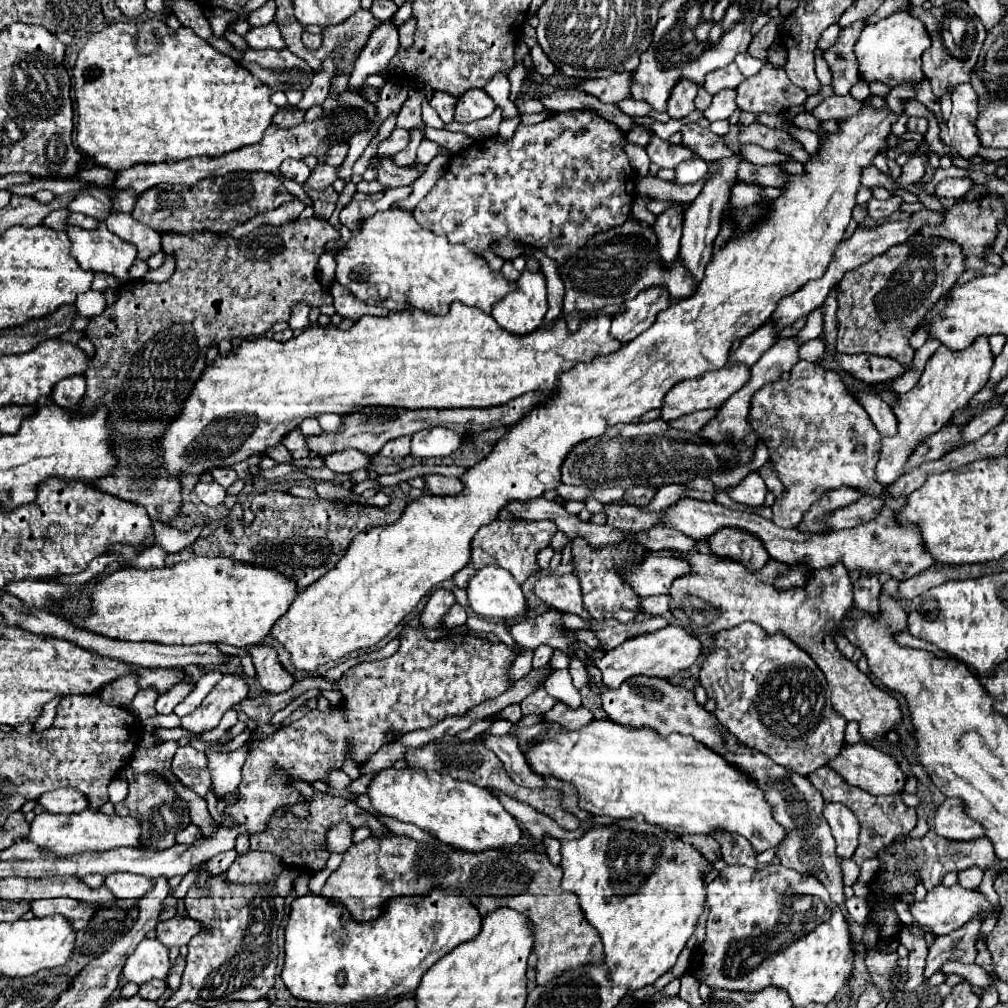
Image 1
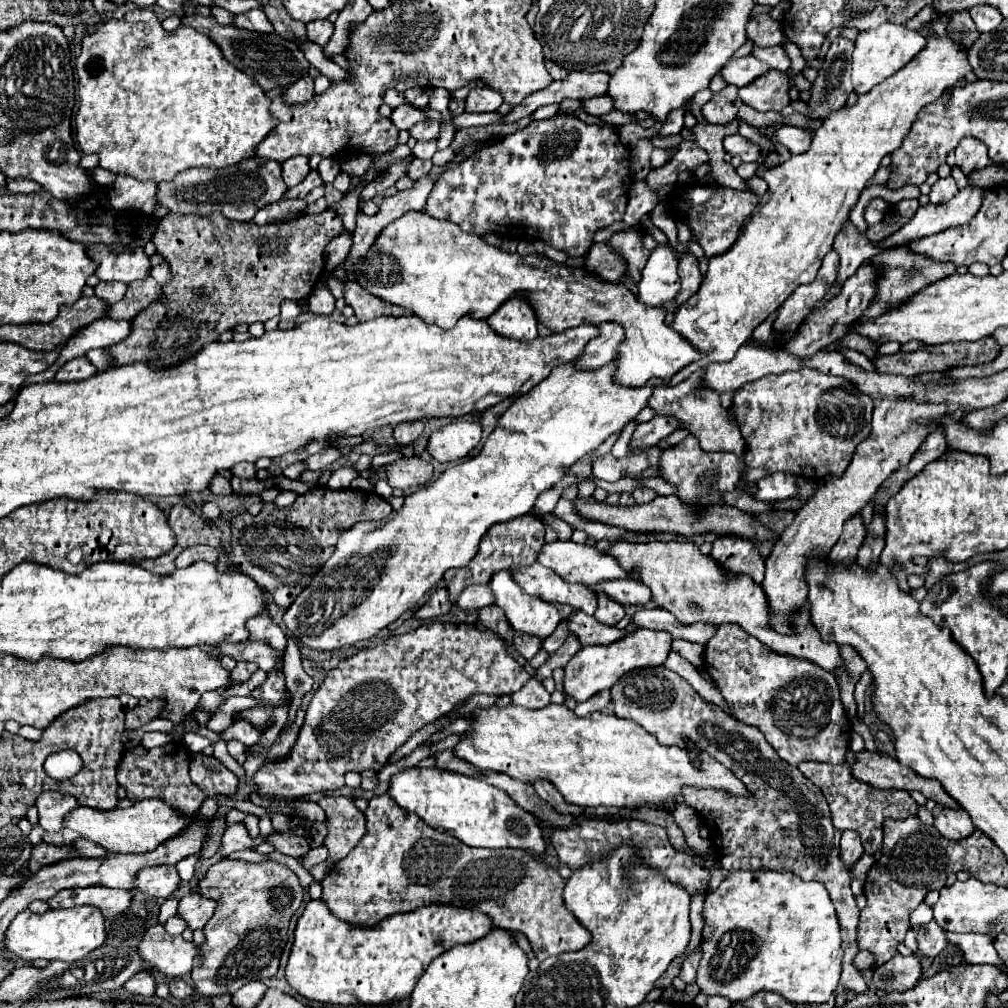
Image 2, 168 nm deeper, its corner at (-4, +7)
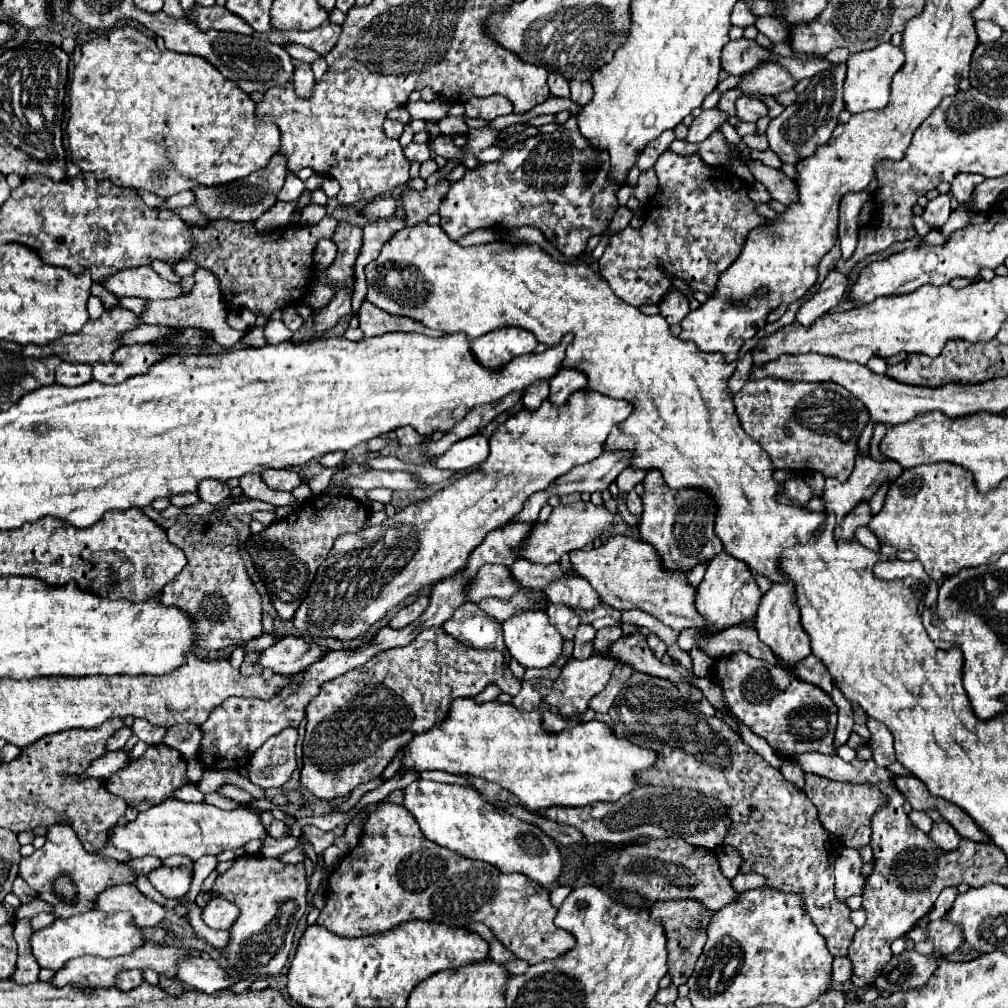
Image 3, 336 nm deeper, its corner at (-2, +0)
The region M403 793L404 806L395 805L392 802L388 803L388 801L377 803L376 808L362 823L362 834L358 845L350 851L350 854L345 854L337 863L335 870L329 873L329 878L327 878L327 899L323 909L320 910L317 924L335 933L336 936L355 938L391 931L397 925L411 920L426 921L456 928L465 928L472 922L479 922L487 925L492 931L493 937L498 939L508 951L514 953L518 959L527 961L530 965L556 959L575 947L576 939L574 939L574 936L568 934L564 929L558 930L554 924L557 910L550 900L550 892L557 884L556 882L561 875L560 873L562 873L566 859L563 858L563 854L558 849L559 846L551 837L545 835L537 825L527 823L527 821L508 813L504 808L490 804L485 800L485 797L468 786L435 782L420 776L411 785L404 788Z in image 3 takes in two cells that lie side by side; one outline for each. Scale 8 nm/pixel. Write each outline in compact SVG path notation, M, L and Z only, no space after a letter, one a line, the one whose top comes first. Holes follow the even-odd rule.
M420 776L404 788L403 793L405 808L414 815L429 841L468 859L489 863L504 874L522 873L545 891L555 888L566 859L557 843L537 825L490 804L468 786L435 782Z
M382 801L362 823L362 834L358 845L345 854L335 870L327 878L327 899L320 910L317 924L336 936L355 938L375 935L395 929L411 920L426 921L465 928L472 922L479 922L492 931L508 951L530 965L561 957L576 945L572 934L554 924L557 910L550 900L550 892L540 888L535 881L522 873L504 874L484 861L468 859L441 847L422 834L414 815L405 806Z

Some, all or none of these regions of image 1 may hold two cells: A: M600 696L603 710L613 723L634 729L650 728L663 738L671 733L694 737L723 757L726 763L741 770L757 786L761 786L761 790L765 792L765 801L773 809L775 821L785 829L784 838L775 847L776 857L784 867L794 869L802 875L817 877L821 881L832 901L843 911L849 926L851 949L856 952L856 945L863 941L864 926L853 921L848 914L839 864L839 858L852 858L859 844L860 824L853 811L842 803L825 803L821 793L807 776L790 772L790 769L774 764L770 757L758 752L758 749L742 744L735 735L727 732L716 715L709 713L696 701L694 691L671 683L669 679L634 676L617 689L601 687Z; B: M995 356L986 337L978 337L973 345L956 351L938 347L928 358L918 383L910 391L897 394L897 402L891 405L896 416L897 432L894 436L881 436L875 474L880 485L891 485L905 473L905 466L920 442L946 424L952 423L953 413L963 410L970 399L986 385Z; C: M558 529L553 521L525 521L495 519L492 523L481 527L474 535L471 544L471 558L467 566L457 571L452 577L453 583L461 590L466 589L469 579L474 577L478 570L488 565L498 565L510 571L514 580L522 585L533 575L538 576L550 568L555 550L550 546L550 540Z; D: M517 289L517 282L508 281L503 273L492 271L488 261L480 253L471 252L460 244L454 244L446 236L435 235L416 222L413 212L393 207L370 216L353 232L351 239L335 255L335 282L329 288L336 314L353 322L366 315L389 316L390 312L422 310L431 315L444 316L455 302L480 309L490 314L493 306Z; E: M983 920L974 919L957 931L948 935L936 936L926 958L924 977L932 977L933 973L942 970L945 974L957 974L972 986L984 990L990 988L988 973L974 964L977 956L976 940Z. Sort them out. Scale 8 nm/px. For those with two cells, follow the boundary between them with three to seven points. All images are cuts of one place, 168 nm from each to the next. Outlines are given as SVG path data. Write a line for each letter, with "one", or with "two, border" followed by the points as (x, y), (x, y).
A: two, border (825, 803), (822, 808), (822, 815), (830, 827), (835, 845), (834, 852), (838, 858)
B: one
C: two, border (549, 546), (546, 545), (536, 555), (537, 565), (542, 571)
D: two, border (335, 282), (343, 284), (359, 300), (368, 304), (385, 307), (391, 311)
E: two, border (973, 964), (971, 962), (963, 963), (959, 960), (948, 960), (940, 969)

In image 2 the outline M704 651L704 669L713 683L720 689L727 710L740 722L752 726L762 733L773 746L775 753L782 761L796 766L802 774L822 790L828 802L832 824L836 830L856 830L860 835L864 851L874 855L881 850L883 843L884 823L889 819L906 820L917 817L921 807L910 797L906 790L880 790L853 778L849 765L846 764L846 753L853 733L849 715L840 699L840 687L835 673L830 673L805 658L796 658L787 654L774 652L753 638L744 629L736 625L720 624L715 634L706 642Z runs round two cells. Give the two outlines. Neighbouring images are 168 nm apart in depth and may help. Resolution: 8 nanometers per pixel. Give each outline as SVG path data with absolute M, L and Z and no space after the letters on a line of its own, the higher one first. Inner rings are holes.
M738 624L716 626L715 634L706 642L705 647L702 669L720 689L729 714L747 726L758 729L782 761L796 767L806 762L846 764L853 726L840 699L840 687L835 673L823 670L805 658L774 652L758 638L747 634Z
M806 762L799 765L798 769L822 790L822 795L828 802L832 824L836 830L856 830L860 835L864 851L870 855L881 850L884 823L887 820L906 820L906 818L917 817L921 809L906 790L880 790L853 778L847 764Z

